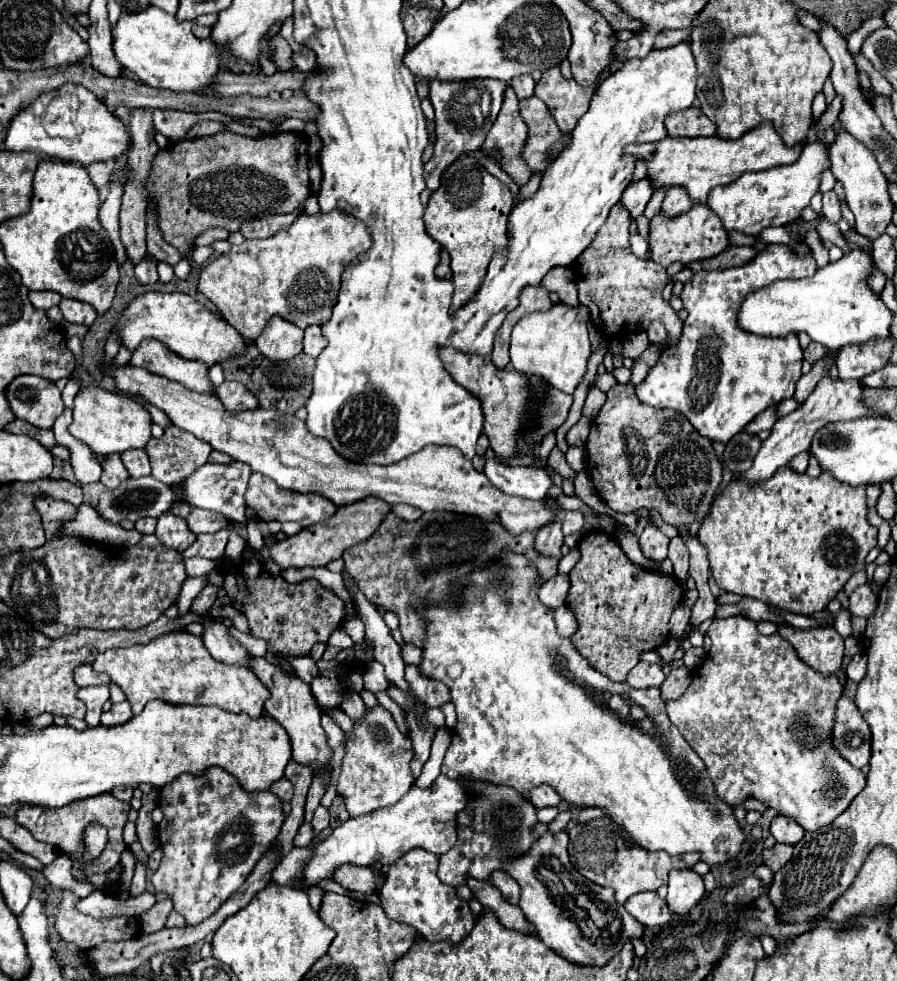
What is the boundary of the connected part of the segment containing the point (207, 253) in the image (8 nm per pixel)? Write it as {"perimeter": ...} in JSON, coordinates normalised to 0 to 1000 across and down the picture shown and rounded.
{"perimeter":[[[224,251],[215,254],[215,257],[213,257],[213,261],[220,270],[227,270],[231,268],[236,258],[237,258],[236,252]]]}

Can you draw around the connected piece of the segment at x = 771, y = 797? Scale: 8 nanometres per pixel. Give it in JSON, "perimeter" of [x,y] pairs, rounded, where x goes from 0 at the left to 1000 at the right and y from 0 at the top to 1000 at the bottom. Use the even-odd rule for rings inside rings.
{"perimeter":[[[831,628],[797,630],[788,646],[795,652],[793,663],[773,685],[764,707],[753,716],[744,716],[741,724],[768,760],[786,777],[797,809],[813,822],[822,822],[835,811],[848,815],[868,830],[884,834],[900,848],[924,842],[964,803],[960,785],[942,777],[926,760],[929,724],[940,703],[935,691],[906,683],[886,669],[877,652],[868,646],[846,646],[844,636]]]}

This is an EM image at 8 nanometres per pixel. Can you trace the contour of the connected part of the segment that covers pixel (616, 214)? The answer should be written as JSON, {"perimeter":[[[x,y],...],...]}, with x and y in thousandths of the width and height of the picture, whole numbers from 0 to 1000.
{"perimeter":[[[688,206],[688,210],[683,210],[679,222],[666,236],[661,251],[657,251],[657,255],[652,255],[652,259],[648,259],[648,263],[643,265],[641,277],[645,277],[643,279],[645,308],[657,312],[659,328],[674,343],[681,345],[699,343],[701,338],[721,336],[726,328],[735,326],[741,330],[746,338],[746,351],[753,351],[759,343],[761,328],[757,326],[748,310],[737,302],[739,292],[744,290],[744,277],[739,271],[726,265],[715,265],[703,257],[701,228],[703,228],[701,216],[697,214],[697,210],[692,210],[692,206]]]}

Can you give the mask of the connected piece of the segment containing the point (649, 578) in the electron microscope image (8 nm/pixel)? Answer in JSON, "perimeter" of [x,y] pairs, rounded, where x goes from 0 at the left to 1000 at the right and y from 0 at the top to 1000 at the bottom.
{"perimeter":[[[654,542],[643,559],[648,569],[634,585],[637,599],[630,612],[645,636],[637,654],[663,683],[695,695],[712,675],[712,665],[732,663],[746,654],[746,630],[761,614],[761,597],[750,587],[721,583],[706,575],[690,559],[688,548],[677,542]]]}

